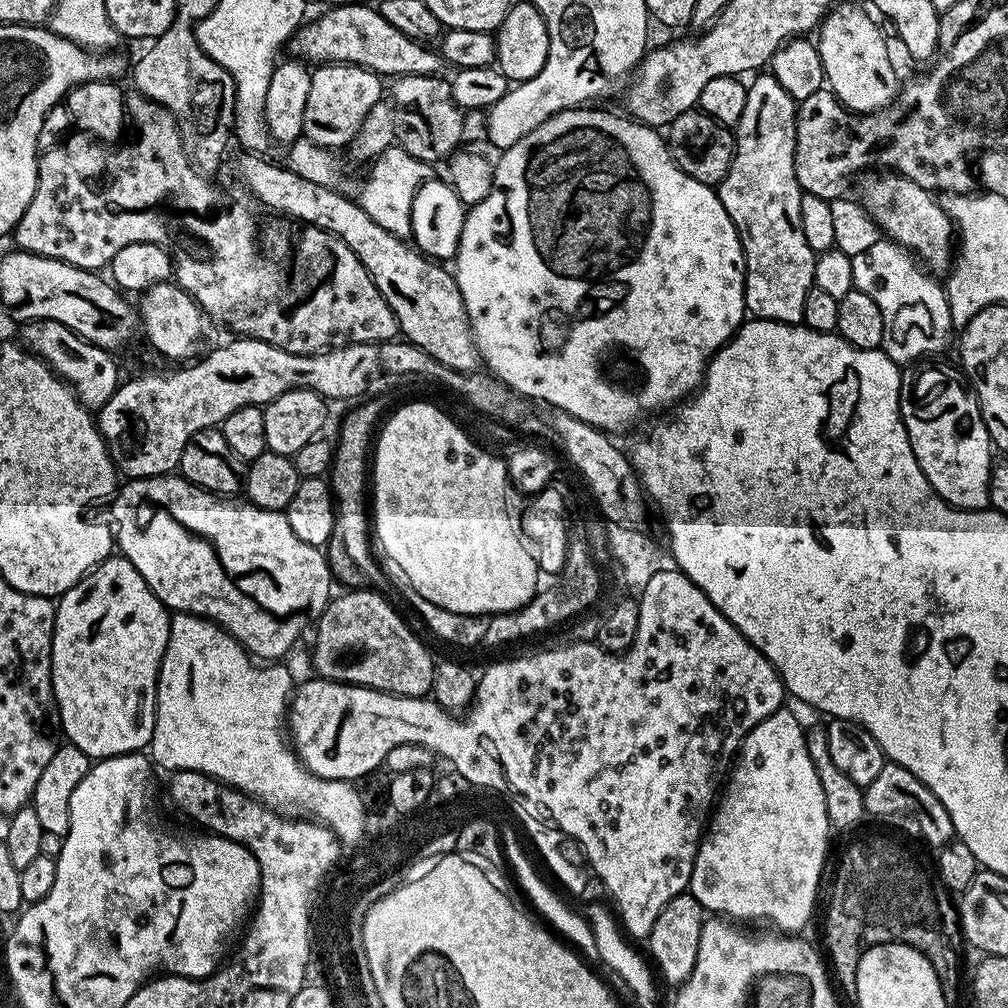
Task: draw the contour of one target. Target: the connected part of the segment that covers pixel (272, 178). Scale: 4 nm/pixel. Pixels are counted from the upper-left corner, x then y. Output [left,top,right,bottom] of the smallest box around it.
[240,155,481,373]

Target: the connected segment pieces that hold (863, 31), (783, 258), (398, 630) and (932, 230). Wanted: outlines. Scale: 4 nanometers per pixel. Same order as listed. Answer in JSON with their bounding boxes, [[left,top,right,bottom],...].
[[818,3,901,114],[718,74,817,324],[312,590,436,697],[862,170,954,271]]

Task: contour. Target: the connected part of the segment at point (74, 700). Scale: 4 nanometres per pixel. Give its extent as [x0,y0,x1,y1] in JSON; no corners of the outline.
[52,554,170,761]

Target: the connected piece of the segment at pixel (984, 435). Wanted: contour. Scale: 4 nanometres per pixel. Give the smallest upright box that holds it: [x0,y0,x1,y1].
[900,360,994,510]

